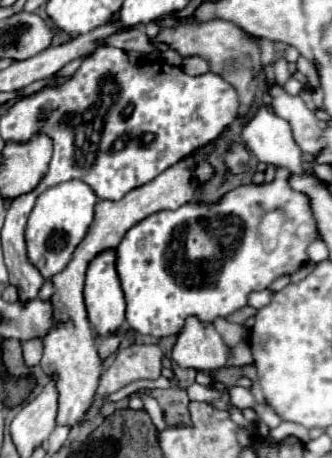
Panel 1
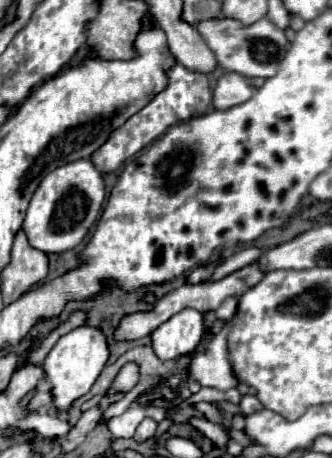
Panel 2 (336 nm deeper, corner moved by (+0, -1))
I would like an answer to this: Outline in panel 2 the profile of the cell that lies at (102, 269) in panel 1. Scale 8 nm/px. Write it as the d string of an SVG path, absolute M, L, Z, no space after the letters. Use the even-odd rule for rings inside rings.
M79 326L79 328L71 330L69 334L61 336L41 364L43 372L45 372L45 378L51 386L53 408L57 412L67 412L77 398L87 394L89 388L93 386L93 382L97 380L97 376L101 374L107 358L109 358L107 340L105 340L105 336L99 328Z

